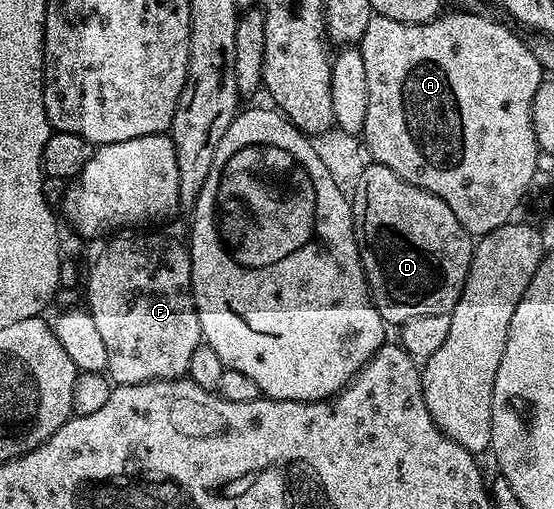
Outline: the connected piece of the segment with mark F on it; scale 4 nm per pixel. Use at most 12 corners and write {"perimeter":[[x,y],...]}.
{"perimeter":[[110,237],[87,309],[118,386],[203,344],[188,245]]}

